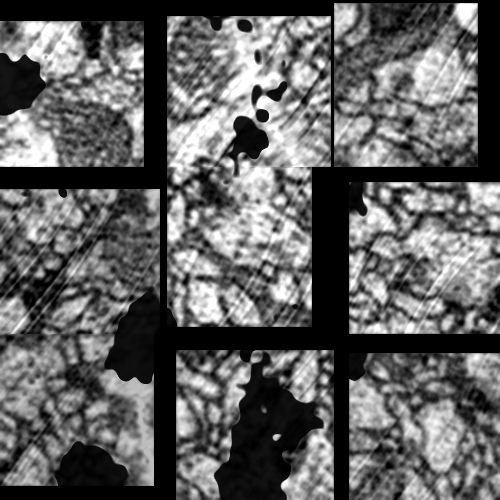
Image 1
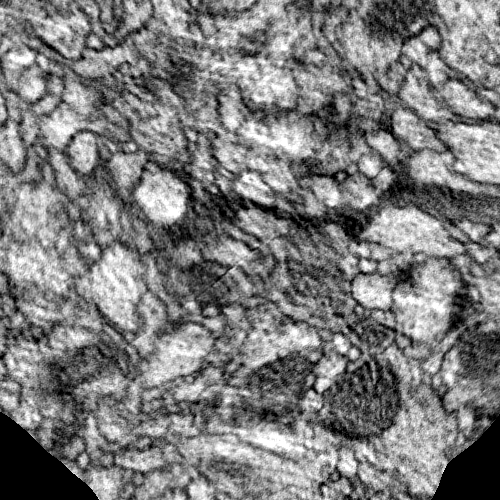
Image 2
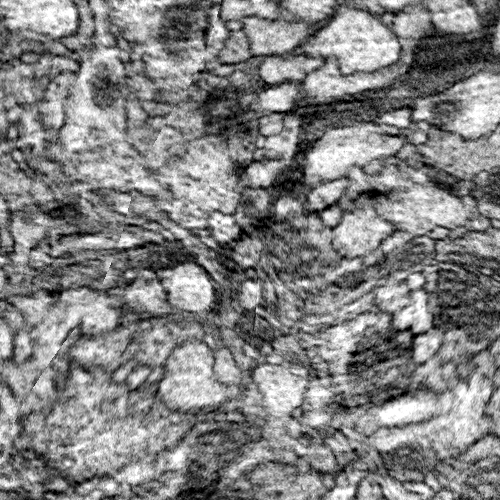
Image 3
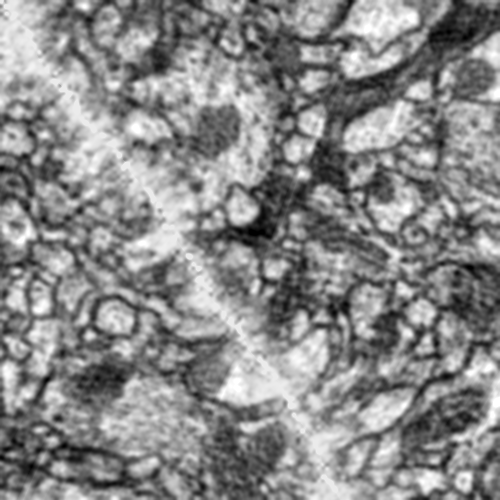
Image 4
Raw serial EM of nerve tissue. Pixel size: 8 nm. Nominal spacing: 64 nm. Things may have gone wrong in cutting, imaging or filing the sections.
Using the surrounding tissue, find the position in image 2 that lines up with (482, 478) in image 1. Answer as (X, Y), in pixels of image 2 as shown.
(169, 412)

